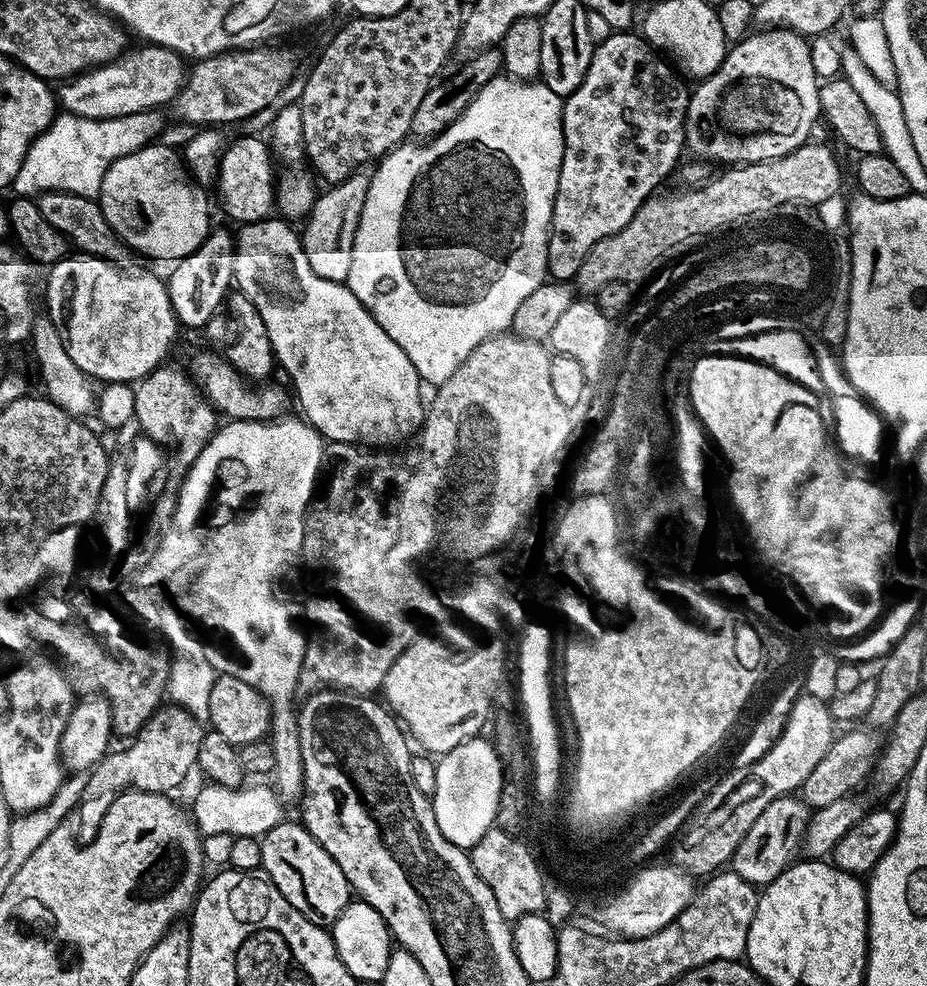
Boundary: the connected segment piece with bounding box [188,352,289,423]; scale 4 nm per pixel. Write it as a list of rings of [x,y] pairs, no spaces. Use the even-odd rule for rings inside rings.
[[[212,352],[196,353],[188,366],[189,375],[197,387],[200,387],[208,401],[221,414],[226,414],[231,421],[250,420],[268,423],[271,420],[281,419],[287,412],[289,393],[272,385],[272,382],[251,386],[240,375],[232,364],[229,364],[223,355]]]

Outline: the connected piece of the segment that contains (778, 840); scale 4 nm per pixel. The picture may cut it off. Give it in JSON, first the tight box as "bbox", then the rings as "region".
{"bbox":[730,794,809,886],"region":[[[792,794],[770,802],[738,842],[730,861],[731,871],[736,872],[738,878],[757,886],[774,882],[774,878],[778,878],[778,874],[782,874],[793,863],[796,852],[798,854],[801,851],[809,815],[808,805]]]}

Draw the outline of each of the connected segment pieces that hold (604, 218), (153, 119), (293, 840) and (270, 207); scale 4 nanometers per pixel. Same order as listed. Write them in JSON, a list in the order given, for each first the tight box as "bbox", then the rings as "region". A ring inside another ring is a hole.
[{"bbox":[548,30,690,281],"region":[[[632,30],[613,31],[593,47],[592,61],[586,78],[582,78],[582,86],[564,100],[564,153],[552,226],[548,230],[548,276],[551,279],[571,281],[582,266],[582,258],[586,258],[602,238],[618,234],[659,189],[656,187],[672,171],[672,175],[677,171],[680,152],[685,151],[684,119],[690,88],[680,81],[681,73],[667,63],[672,65],[643,35]]]},{"bbox":[14,109,164,197],"region":[[[161,109],[128,114],[122,118],[82,118],[61,111],[52,125],[29,146],[22,170],[14,181],[16,196],[39,197],[41,192],[69,192],[79,196],[99,197],[102,178],[118,158],[155,143],[164,128]]]},{"bbox":[260,822,350,926],"region":[[[281,822],[274,826],[263,835],[260,845],[263,875],[267,876],[272,885],[284,895],[286,902],[290,902],[290,906],[294,906],[294,910],[301,912],[310,922],[321,926],[332,925],[338,914],[342,914],[342,910],[350,903],[350,885],[346,874],[342,874],[342,866],[338,866],[338,862],[334,862],[334,858],[330,858],[330,854],[326,854],[322,846],[318,846],[318,842],[300,822],[296,824]]]},{"bbox":[214,136,278,224],"region":[[[240,136],[233,144],[231,141],[225,147],[220,159],[220,172],[216,176],[214,192],[220,195],[220,204],[230,219],[237,220],[240,224],[256,224],[274,212],[278,172],[277,169],[272,169],[272,164],[274,165],[274,153],[267,139],[259,140],[256,136]]]}]

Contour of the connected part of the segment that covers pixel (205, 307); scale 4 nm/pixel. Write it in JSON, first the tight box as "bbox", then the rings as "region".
{"bbox":[166,227,238,329],"region":[[[213,227],[207,238],[190,255],[175,261],[173,268],[176,269],[166,276],[166,283],[170,306],[174,310],[177,321],[183,327],[185,324],[188,328],[203,329],[204,325],[210,322],[210,318],[221,311],[238,272],[231,234],[224,228]]]}

